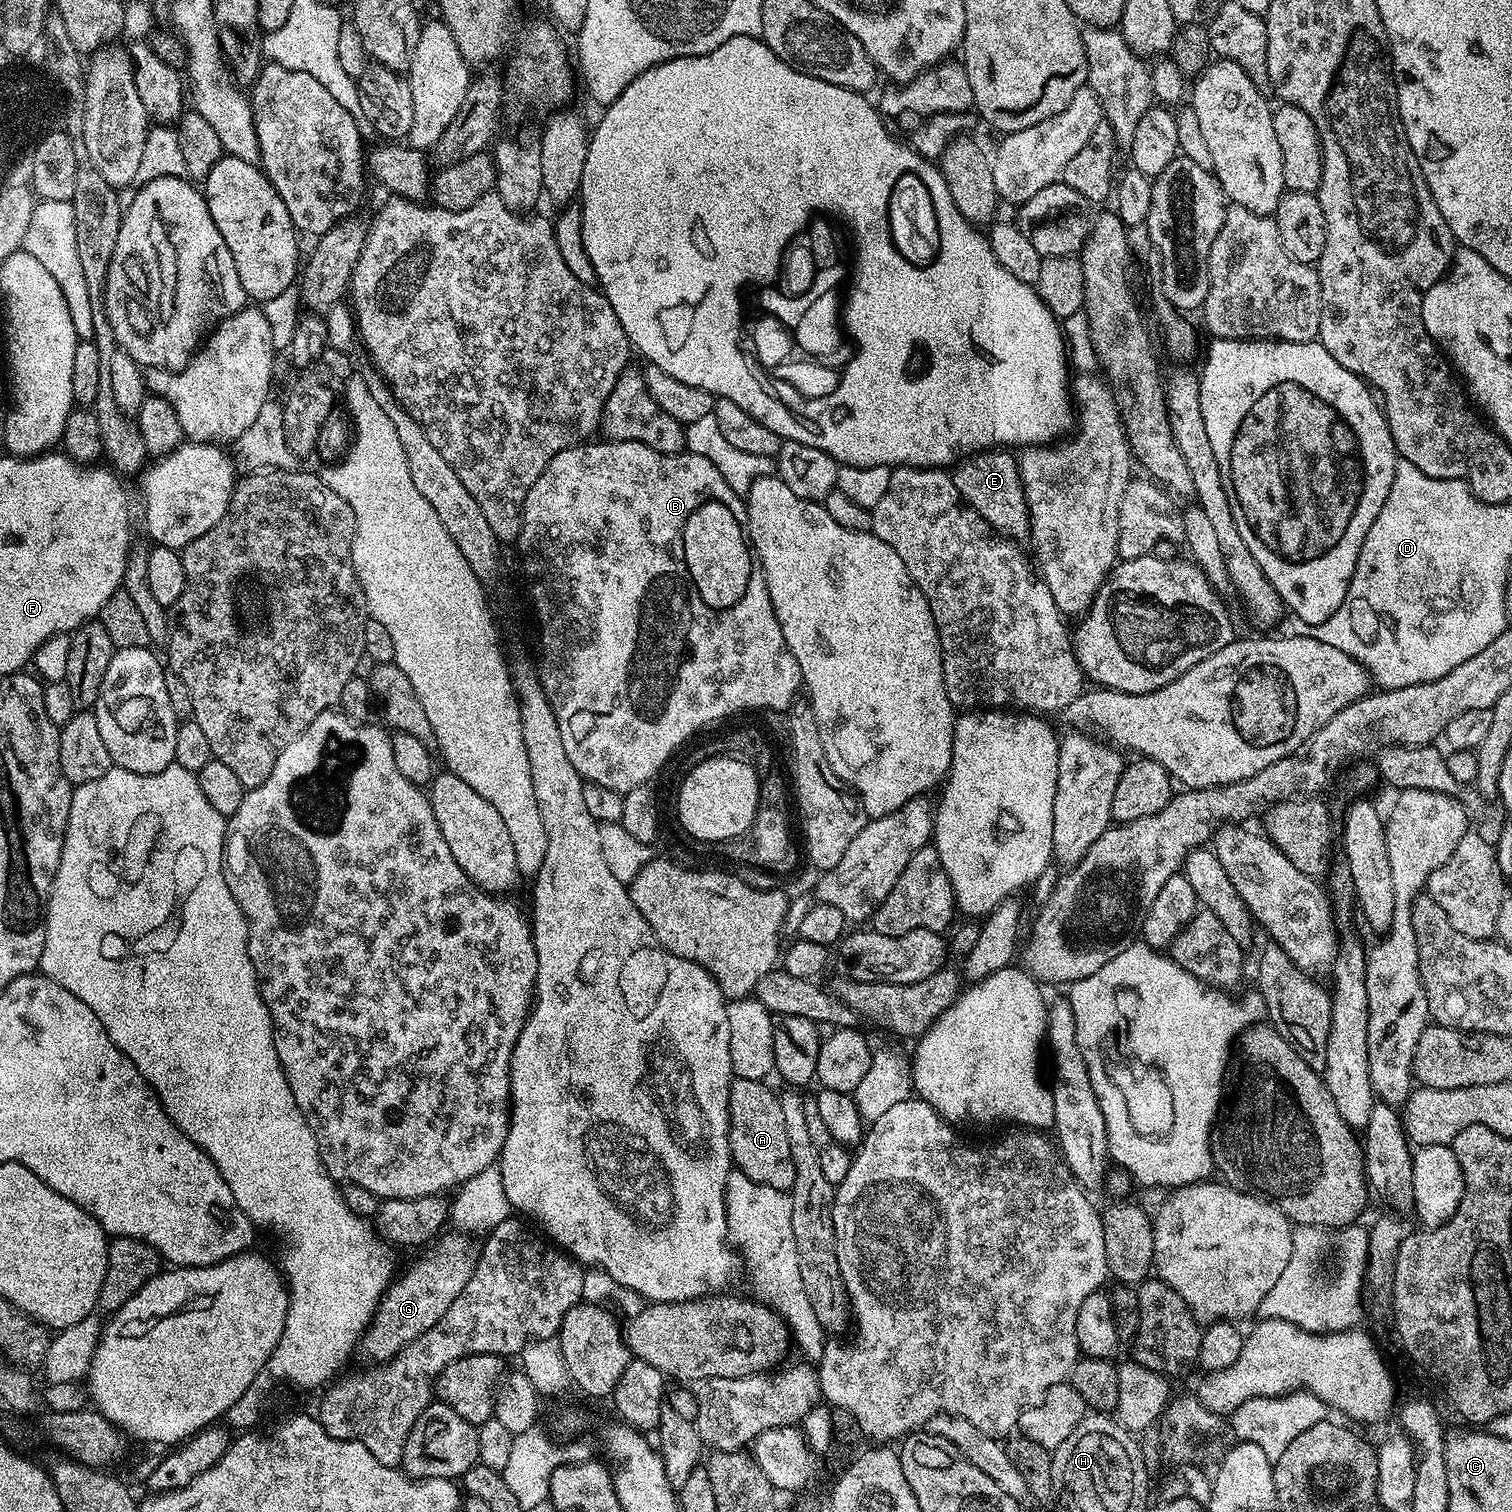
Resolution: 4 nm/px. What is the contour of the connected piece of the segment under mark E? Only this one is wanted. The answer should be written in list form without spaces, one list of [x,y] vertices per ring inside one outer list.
[[[989,450],[986,452],[973,452],[972,455],[964,457],[951,469],[950,475],[954,486],[960,491],[960,498],[965,504],[972,507],[980,517],[992,528],[994,532],[1000,533],[1005,538],[1020,542],[1030,532],[1030,518],[1028,517],[1028,503],[1020,477],[1020,467],[1015,455],[1011,456],[1008,450]]]

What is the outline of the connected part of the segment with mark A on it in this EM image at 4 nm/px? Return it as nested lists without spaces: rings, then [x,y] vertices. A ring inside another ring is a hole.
[[[733,1079],[730,1088],[730,1150],[732,1151],[733,1165],[746,1178],[759,1184],[774,1186],[774,1190],[791,1193],[794,1186],[794,1158],[790,1158],[790,1137],[786,1134],[786,1118],[782,1115],[782,1102],[779,1095],[768,1089],[769,1085],[762,1080]]]

